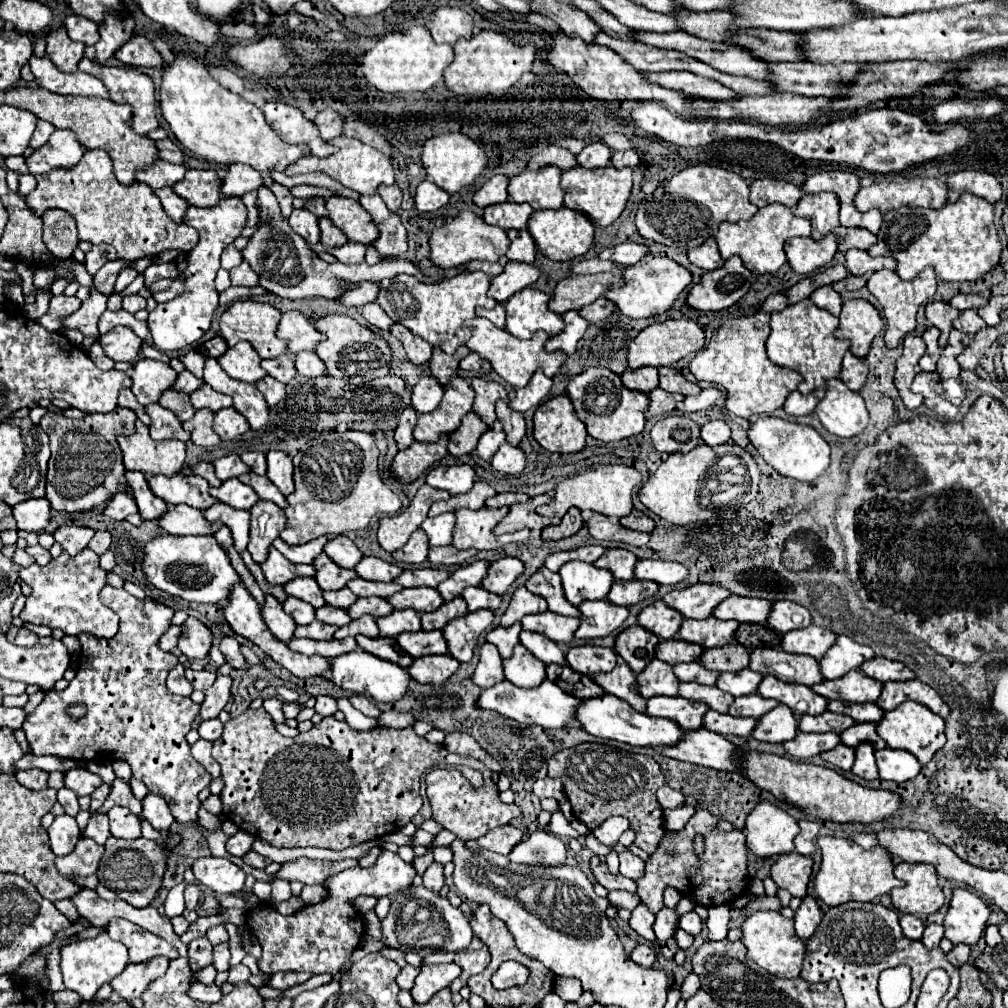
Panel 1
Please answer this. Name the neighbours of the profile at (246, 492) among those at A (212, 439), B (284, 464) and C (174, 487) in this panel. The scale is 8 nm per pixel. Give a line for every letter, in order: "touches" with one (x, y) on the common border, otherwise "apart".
A: apart
B: apart
C: touches (211, 494)

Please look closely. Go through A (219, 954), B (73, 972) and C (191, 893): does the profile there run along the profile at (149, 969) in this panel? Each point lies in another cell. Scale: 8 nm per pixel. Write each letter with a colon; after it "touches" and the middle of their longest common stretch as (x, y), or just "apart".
A: apart
B: touches (120, 973)
C: apart

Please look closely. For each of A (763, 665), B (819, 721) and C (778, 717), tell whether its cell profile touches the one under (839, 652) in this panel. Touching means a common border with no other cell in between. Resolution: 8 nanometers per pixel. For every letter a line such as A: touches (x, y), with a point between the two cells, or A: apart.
A: touches (819, 670)
B: apart
C: apart

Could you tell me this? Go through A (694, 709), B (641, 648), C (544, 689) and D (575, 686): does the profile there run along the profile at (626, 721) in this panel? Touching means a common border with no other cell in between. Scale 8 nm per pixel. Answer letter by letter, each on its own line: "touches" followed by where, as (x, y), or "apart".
A: touches (667, 719)
B: apart
C: touches (575, 710)
D: touches (592, 697)

